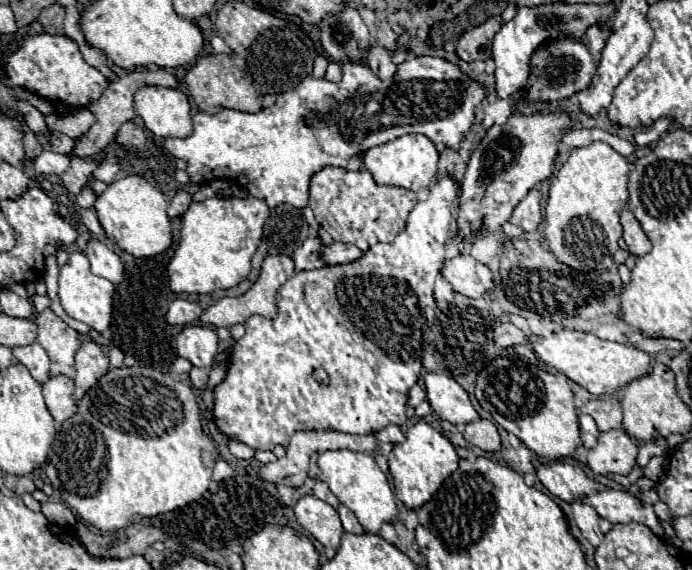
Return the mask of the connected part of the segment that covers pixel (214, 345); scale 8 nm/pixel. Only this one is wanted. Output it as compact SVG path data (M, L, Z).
M190 325L176 337L176 351L194 367L208 369L218 353L218 337L210 327Z

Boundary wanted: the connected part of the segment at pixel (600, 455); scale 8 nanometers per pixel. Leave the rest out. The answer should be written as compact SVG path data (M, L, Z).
M614 429L600 433L596 447L588 451L586 465L594 475L628 475L636 465L638 447L624 433L624 429Z

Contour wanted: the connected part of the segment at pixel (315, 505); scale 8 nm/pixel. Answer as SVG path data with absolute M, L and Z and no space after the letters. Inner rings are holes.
M306 495L294 505L294 515L296 521L324 547L340 547L344 529L338 519L338 513L328 503L316 499L314 495Z

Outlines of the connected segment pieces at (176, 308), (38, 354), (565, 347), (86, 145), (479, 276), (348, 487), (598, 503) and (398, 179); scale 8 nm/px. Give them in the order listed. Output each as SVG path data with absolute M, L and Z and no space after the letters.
M174 299L164 315L168 325L188 325L198 321L200 313L204 309L200 307L200 303L192 303L192 301L184 301L184 299Z
M32 343L32 345L26 345L26 347L14 347L12 349L14 357L28 367L30 375L38 381L38 383L46 383L48 381L48 367L50 367L50 361L48 361L48 355L46 351L42 349L40 343Z
M560 331L554 333L552 337L532 335L528 345L546 365L564 373L568 379L572 379L574 383L578 383L580 387L584 387L594 395L610 395L620 387L628 385L630 381L652 373L652 357L646 351L636 349L632 345L604 341L592 333Z
M152 67L152 69L136 69L136 71L132 71L132 73L124 75L124 77L120 77L118 81L112 81L112 83L104 89L104 93L102 93L100 99L96 99L96 101L92 101L92 103L86 105L86 109L94 113L96 123L88 129L86 135L82 135L82 137L76 141L76 145L74 145L74 155L76 155L76 157L94 157L96 153L104 151L106 145L114 139L116 131L122 127L122 123L130 121L130 119L136 115L136 111L134 111L134 93L136 93L138 89L146 87L146 85L178 87L178 79L176 79L170 71L166 71L166 69Z
M470 255L446 259L442 277L452 285L456 293L466 297L482 297L494 285L492 271Z
M348 449L324 451L318 457L318 467L322 471L320 479L330 487L338 501L356 515L358 523L368 533L378 533L382 523L394 521L398 517L398 507L394 501L394 493L386 481L386 475L380 471L376 461L368 453L354 453Z
M600 489L594 495L588 495L582 499L582 503L590 505L596 509L596 513L610 521L610 523L644 523L648 525L656 535L664 535L664 529L660 527L652 505L642 503L628 491L618 491L618 489Z
M404 135L404 137L398 137L396 141L368 149L362 155L362 161L364 161L364 167L374 175L374 179L380 185L396 185L396 187L420 191L430 185L432 177L438 171L438 149L424 135Z

